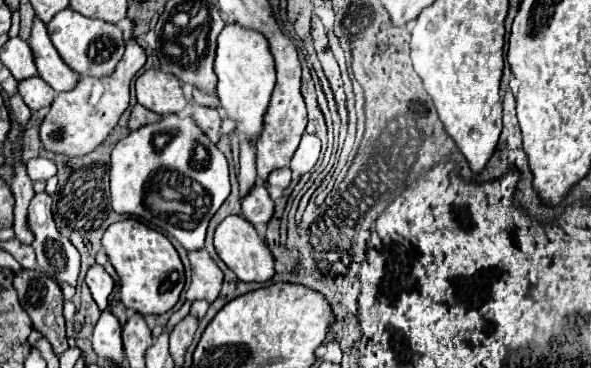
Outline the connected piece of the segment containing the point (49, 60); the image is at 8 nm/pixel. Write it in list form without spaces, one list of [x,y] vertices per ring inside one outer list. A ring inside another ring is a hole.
[[[35,18],[33,22],[33,30],[31,30],[31,38],[29,38],[29,46],[33,50],[35,56],[35,64],[39,70],[39,76],[55,90],[55,92],[69,92],[77,86],[77,80],[81,76],[77,76],[77,72],[73,72],[59,56],[59,52],[55,50],[55,46],[51,44],[51,38],[47,34],[45,24]]]

